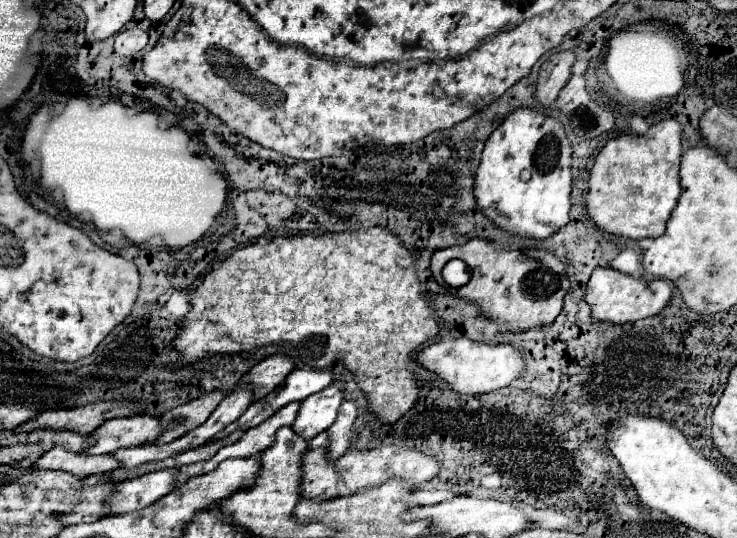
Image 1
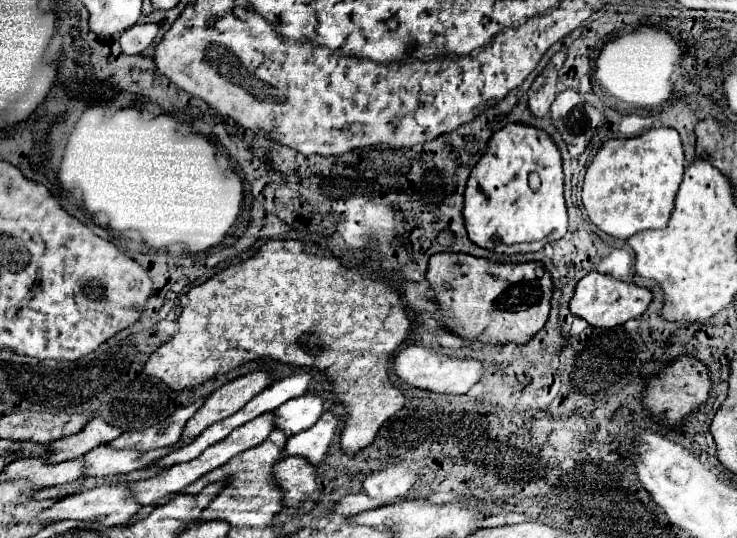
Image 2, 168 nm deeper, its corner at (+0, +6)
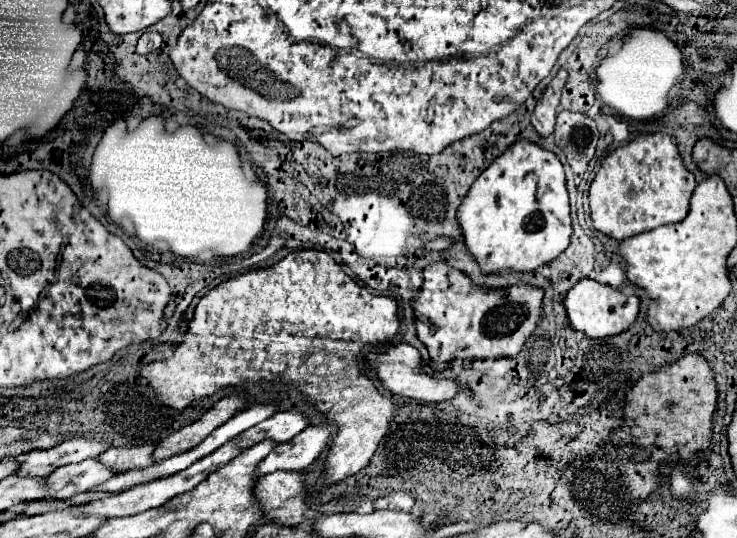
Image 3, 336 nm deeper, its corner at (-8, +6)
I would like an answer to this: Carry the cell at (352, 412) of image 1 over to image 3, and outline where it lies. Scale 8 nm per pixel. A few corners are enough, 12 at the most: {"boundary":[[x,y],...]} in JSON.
{"boundary":[[334,424],[306,426],[260,462],[264,476],[304,470],[324,452]]}

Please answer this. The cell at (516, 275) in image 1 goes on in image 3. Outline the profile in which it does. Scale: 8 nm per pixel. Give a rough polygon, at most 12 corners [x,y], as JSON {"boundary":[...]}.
{"boundary":[[426,266],[414,312],[434,370],[516,356],[540,324],[542,288],[484,288]]}

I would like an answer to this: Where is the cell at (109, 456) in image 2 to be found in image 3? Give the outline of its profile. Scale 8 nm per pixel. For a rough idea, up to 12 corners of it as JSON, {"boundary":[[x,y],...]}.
{"boundary":[[96,458],[60,466],[48,476],[52,494],[66,500],[114,476]]}

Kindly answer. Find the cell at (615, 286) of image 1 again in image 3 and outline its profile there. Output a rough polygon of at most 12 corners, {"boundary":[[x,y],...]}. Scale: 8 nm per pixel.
{"boundary":[[584,278],[566,294],[570,324],[588,338],[634,324],[640,298]]}

